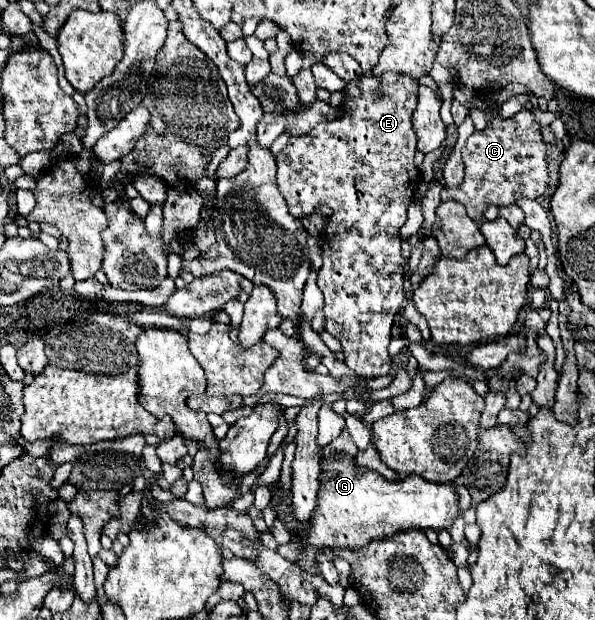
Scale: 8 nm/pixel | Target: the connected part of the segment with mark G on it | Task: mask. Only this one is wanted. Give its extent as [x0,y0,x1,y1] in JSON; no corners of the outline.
[305,453,459,549]

